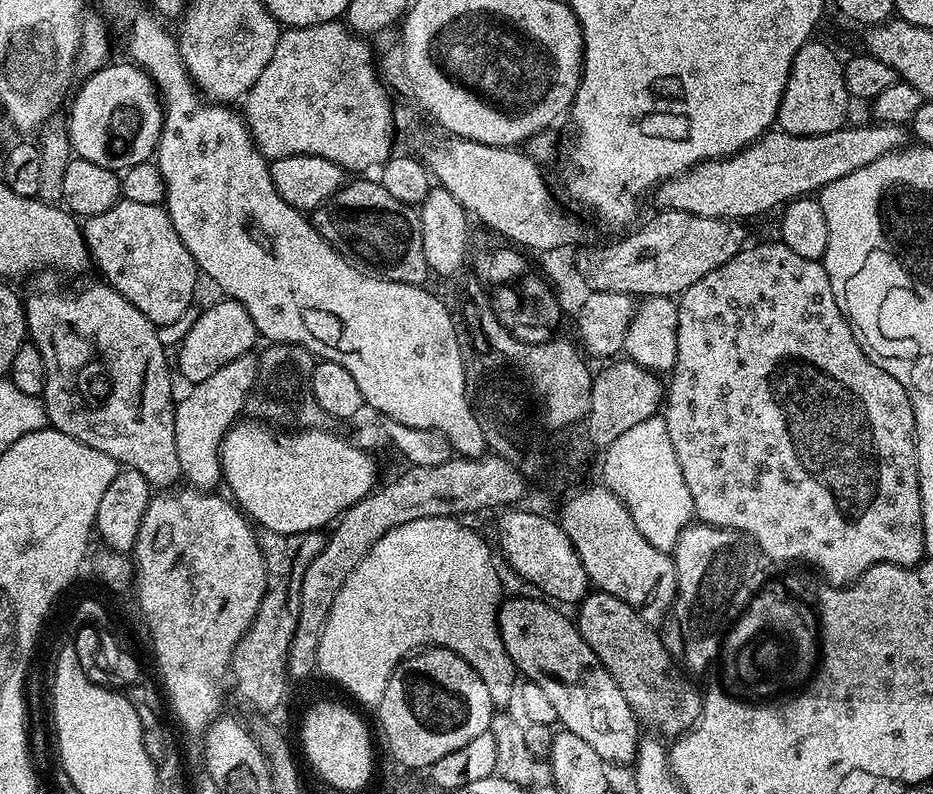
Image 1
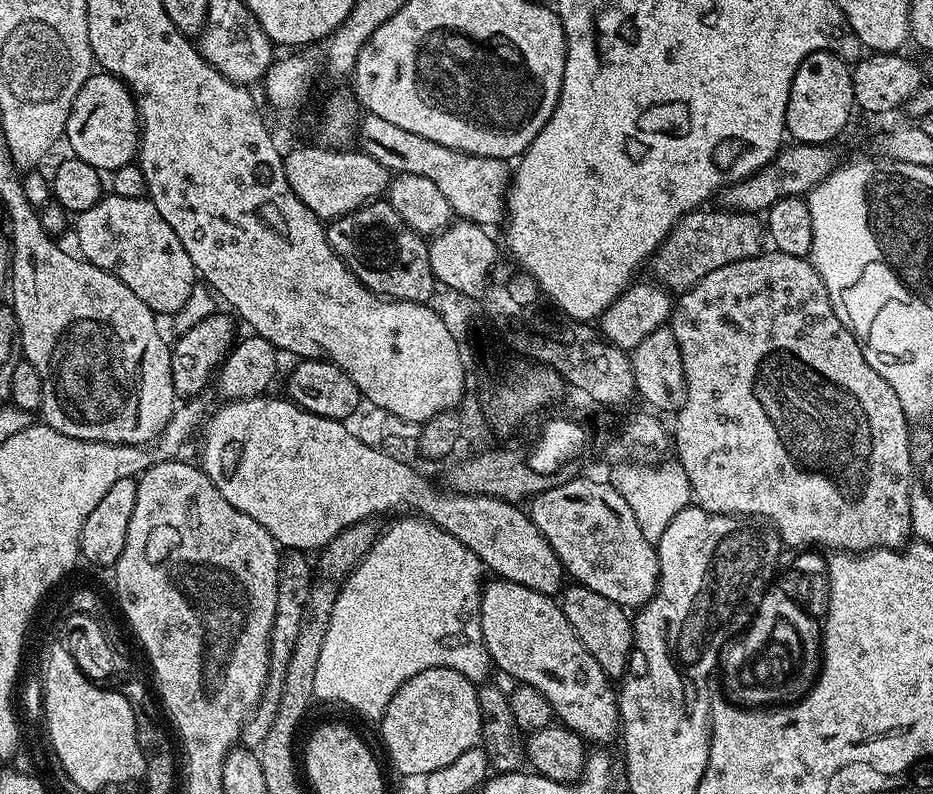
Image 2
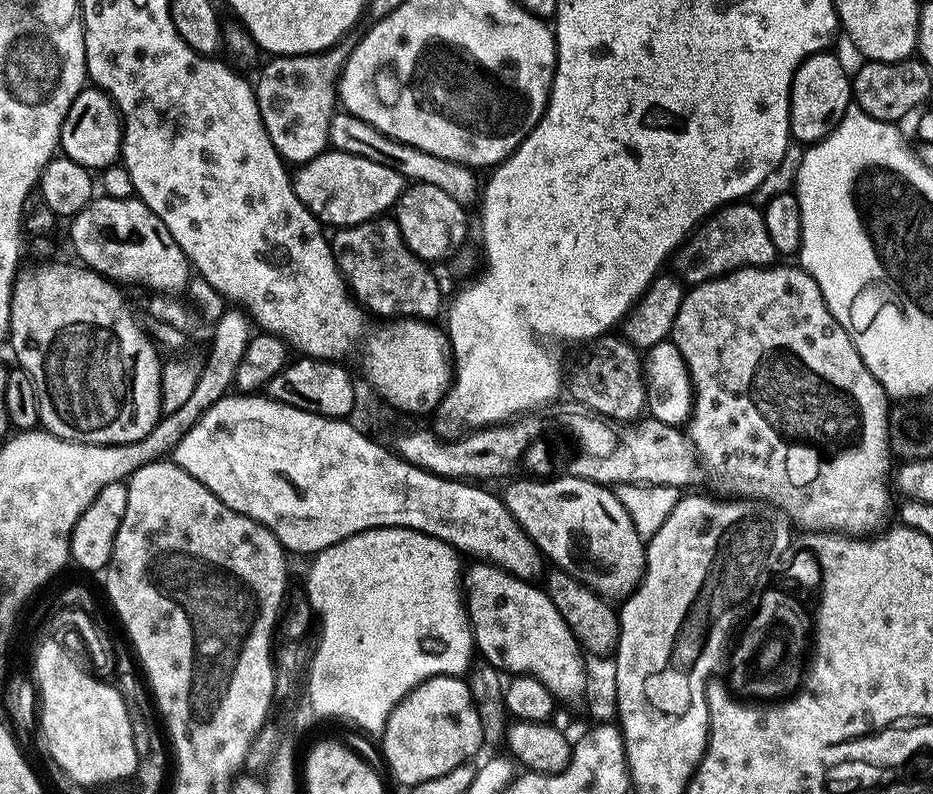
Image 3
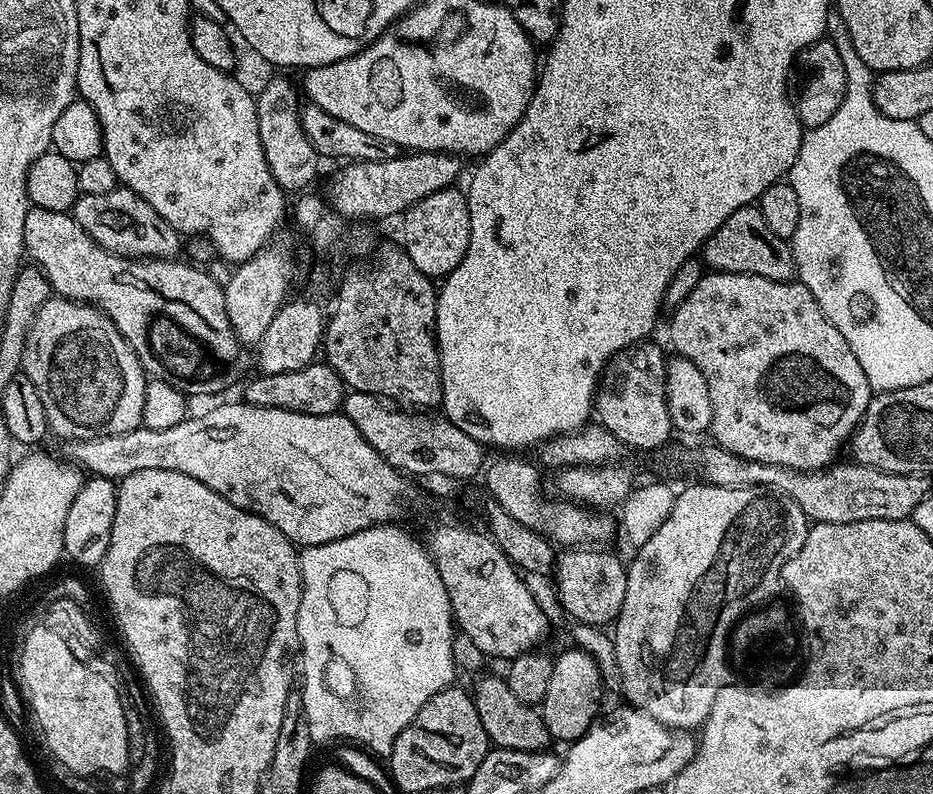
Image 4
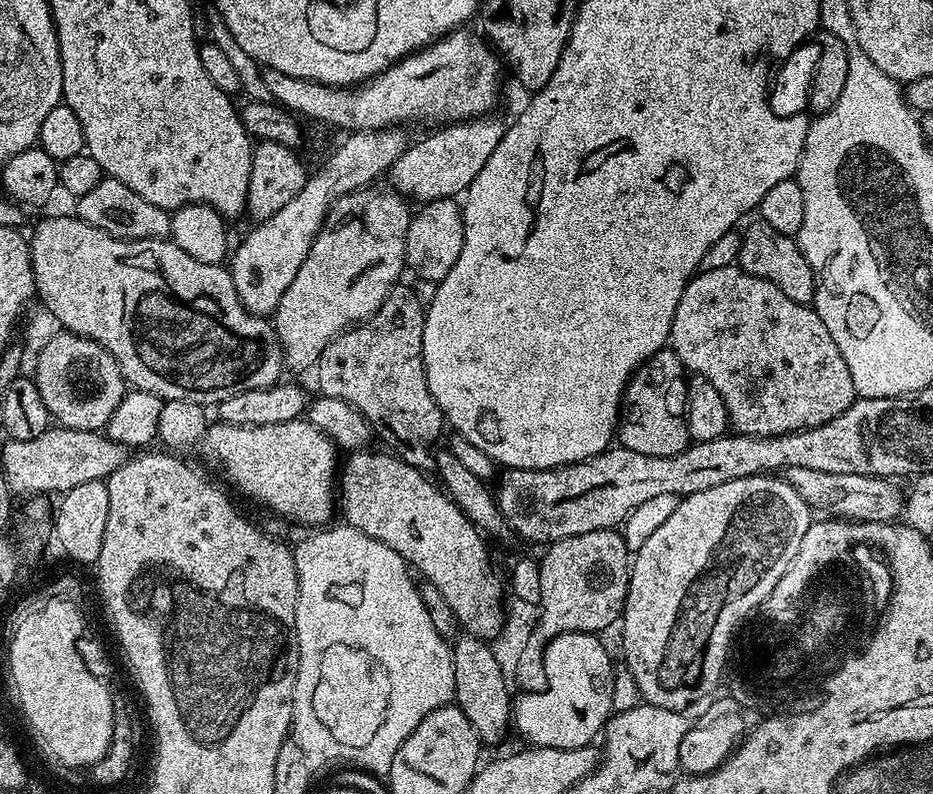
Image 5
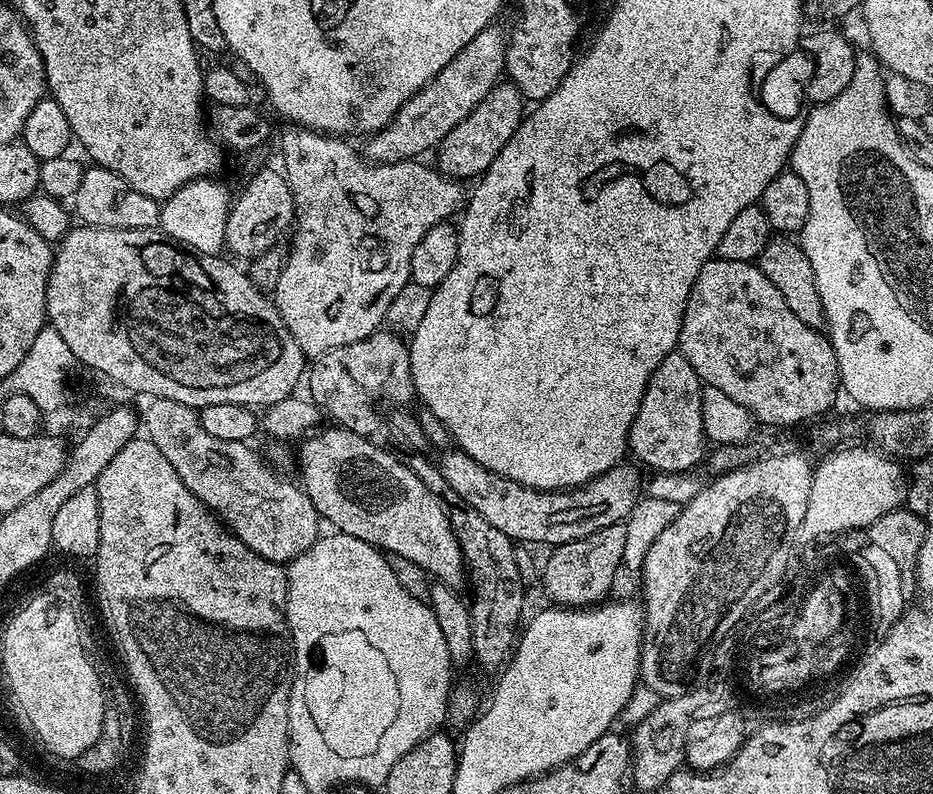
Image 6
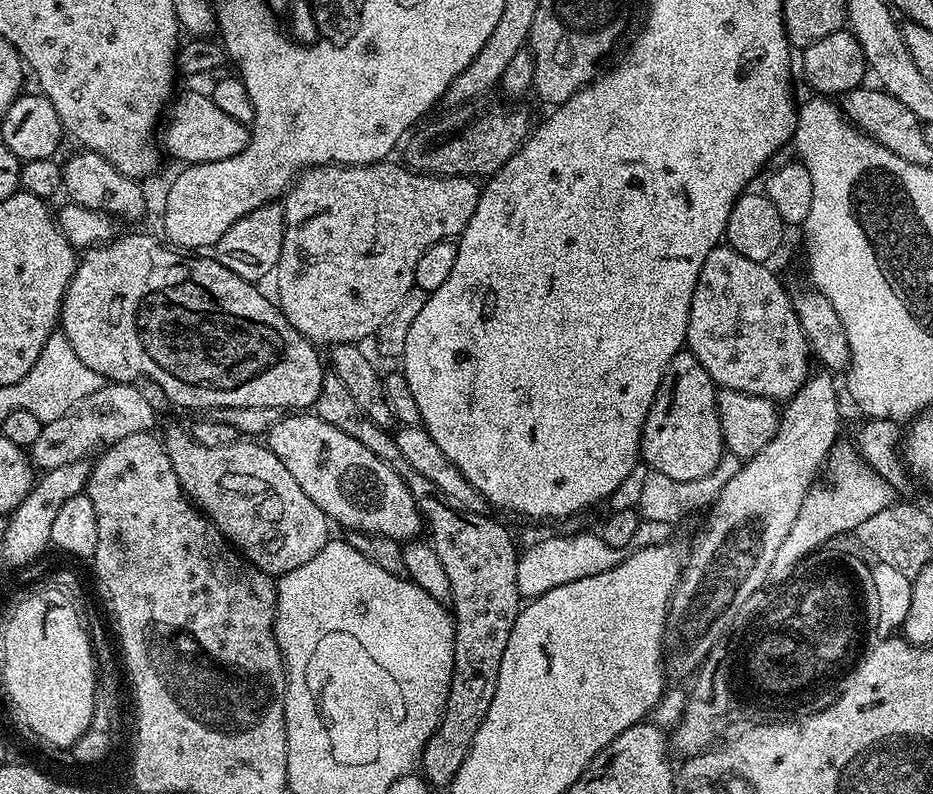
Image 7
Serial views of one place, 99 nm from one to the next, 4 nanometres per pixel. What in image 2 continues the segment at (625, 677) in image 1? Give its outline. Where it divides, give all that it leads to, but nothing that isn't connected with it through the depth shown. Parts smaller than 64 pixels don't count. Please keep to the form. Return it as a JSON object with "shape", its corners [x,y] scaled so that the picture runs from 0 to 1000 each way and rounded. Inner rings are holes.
{"shape":[[[616,733],[610,734],[603,742],[598,759],[602,773],[607,773],[607,783],[615,788],[615,798],[620,798],[624,814],[632,819],[637,834],[645,839],[645,844],[653,854],[668,853],[680,821],[677,781],[670,766],[665,761],[654,758],[654,753],[648,753],[645,748],[632,743],[626,736]]]}

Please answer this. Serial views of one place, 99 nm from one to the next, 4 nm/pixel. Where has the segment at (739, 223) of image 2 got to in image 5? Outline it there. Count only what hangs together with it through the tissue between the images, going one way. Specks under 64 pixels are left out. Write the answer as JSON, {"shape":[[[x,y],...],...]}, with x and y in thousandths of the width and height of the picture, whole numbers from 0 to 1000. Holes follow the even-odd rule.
{"shape":[[[807,277],[802,288],[796,288],[793,298],[793,339],[834,360],[834,365],[838,365],[838,370],[842,370],[847,380],[869,384],[875,377],[872,340],[868,340],[868,330],[864,330],[856,307],[850,298],[834,295],[834,290],[830,290],[830,285],[825,285],[820,277]]]}

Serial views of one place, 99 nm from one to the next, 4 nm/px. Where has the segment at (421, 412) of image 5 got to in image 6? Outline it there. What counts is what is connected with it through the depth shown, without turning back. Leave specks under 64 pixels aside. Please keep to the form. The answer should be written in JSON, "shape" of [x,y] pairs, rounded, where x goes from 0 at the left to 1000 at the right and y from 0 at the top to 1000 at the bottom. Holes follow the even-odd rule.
{"shape":[[[404,416],[398,418],[392,426],[379,431],[375,436],[362,436],[358,441],[349,441],[349,446],[338,450],[333,455],[328,469],[329,497],[343,513],[348,525],[356,524],[363,514],[369,514],[369,525],[362,529],[363,538],[375,542],[379,547],[390,549],[397,558],[405,560],[406,564],[416,564],[418,550],[416,537],[411,523],[403,520],[403,513],[413,504],[416,511],[437,511],[446,499],[444,476],[439,466],[439,446],[437,433],[429,423],[420,418]]]}

